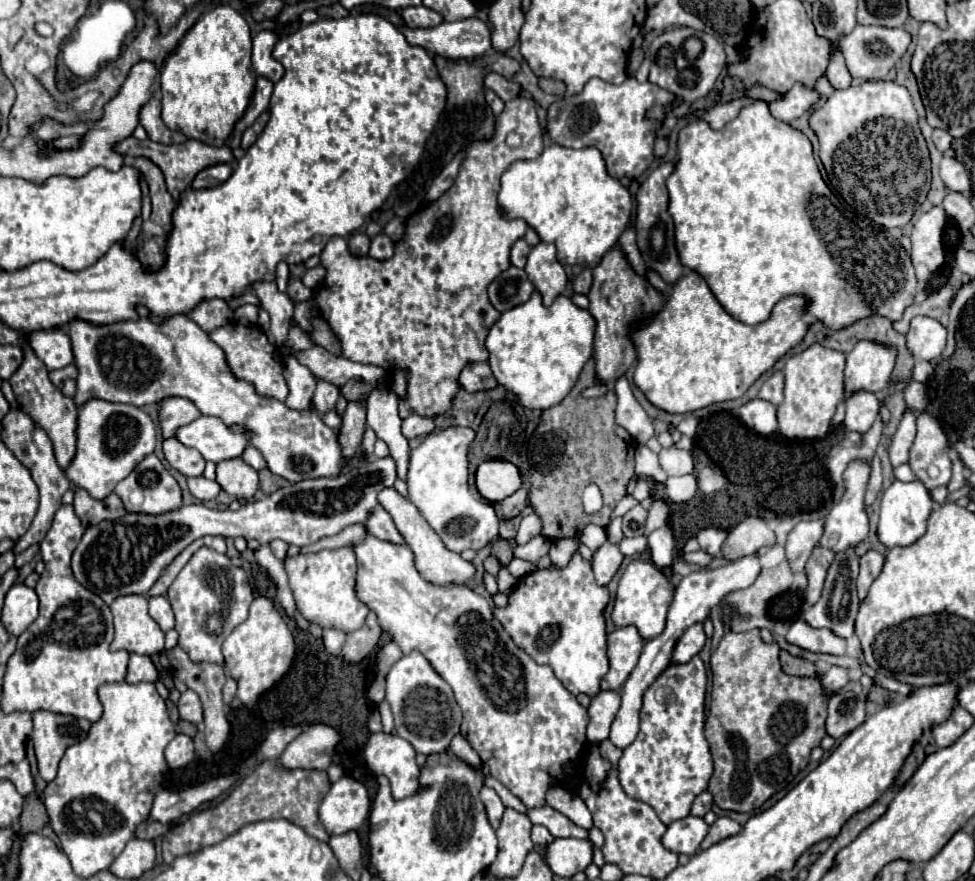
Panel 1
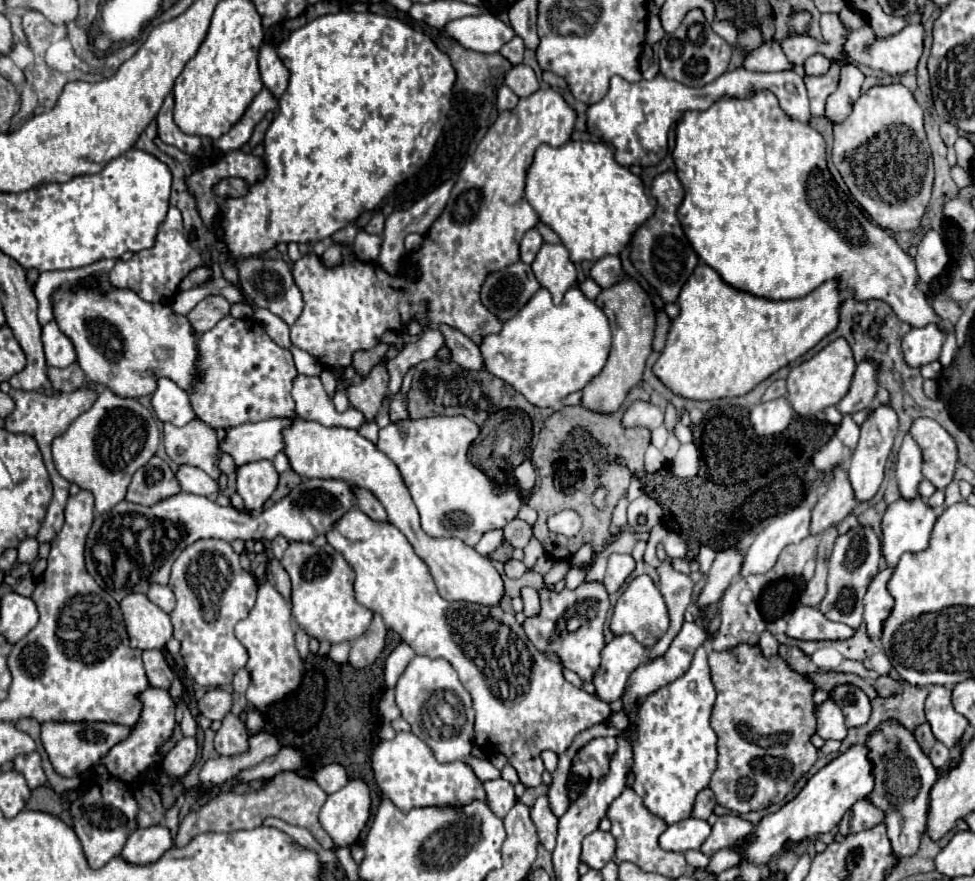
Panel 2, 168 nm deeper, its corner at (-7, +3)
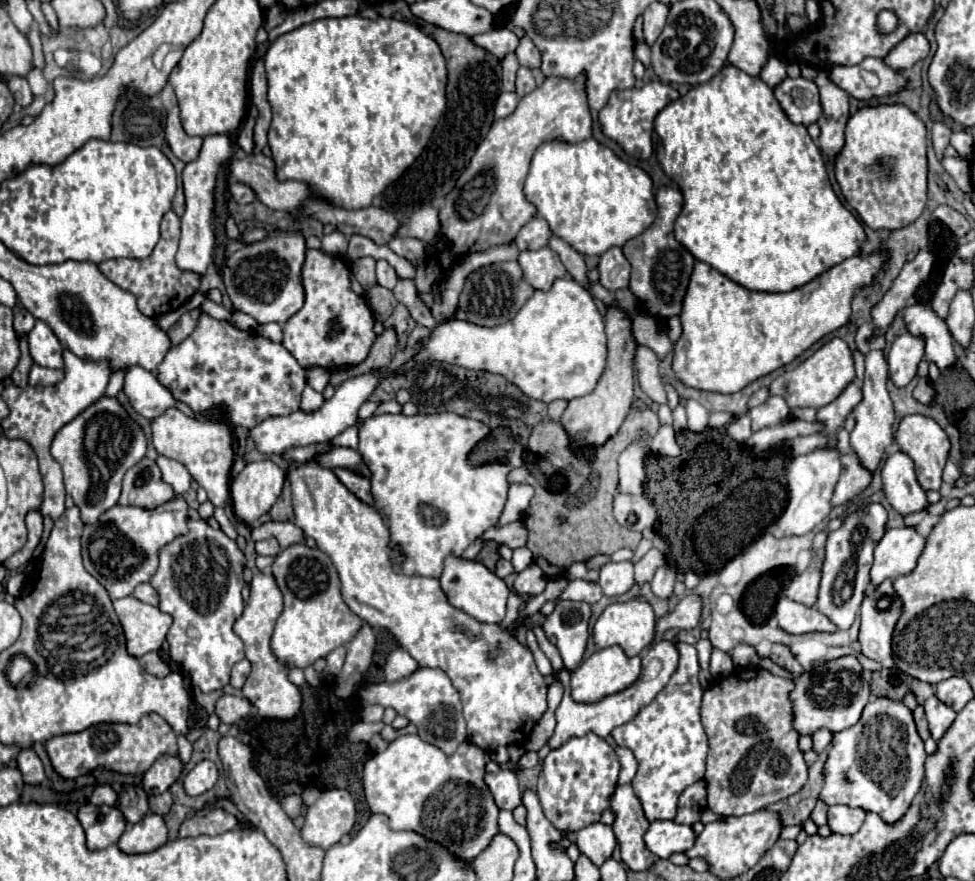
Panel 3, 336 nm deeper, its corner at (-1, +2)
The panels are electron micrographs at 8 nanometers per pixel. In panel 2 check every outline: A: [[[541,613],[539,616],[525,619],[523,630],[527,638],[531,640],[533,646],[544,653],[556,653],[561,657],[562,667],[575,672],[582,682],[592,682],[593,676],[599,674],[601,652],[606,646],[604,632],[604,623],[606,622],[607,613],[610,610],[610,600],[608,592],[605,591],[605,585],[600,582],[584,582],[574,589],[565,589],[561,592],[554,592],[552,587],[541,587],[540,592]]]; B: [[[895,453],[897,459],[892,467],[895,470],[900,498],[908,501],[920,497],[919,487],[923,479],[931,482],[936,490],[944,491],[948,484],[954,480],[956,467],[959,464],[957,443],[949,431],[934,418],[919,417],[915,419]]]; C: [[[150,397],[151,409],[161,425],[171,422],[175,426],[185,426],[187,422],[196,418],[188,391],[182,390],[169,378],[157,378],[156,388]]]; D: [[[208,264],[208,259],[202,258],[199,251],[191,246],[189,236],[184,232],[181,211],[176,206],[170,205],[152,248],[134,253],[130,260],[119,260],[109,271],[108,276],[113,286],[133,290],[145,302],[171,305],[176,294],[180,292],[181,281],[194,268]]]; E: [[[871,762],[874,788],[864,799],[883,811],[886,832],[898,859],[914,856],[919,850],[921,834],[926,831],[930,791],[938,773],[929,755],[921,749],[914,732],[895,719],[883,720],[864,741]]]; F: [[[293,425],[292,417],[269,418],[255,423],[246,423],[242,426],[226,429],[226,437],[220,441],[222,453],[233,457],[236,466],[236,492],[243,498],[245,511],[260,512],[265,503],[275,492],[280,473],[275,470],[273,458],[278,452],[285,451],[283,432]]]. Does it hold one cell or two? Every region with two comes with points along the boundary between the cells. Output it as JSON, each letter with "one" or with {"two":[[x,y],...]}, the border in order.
{"A":"one","B":{"two":[[908,432],[920,450],[921,472],[924,478]]},"C":"one","D":"one","E":"one","F":{"two":[[272,461],[251,461],[236,469]]}}

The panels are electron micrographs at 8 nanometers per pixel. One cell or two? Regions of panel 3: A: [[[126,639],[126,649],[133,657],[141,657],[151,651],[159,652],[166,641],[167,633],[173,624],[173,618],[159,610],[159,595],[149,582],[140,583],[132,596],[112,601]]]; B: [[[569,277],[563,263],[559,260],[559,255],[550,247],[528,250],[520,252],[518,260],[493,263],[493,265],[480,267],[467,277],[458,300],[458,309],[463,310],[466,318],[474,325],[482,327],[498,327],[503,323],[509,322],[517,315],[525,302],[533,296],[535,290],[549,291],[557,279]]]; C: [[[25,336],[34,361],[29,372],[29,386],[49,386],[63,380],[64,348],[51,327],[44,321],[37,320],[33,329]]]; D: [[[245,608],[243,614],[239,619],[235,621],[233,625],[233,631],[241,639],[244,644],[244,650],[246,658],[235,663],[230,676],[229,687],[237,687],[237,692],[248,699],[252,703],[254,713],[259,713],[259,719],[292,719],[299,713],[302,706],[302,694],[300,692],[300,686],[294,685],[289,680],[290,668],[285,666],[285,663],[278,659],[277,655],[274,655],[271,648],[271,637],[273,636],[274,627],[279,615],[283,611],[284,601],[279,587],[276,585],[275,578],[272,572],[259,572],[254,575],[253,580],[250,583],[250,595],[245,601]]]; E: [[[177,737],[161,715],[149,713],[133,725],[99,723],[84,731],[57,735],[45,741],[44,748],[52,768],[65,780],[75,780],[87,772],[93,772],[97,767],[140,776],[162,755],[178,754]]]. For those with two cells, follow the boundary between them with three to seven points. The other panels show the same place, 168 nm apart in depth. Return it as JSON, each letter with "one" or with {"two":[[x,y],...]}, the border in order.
{"A":{"two":[[132,596],[145,602],[157,607]]},"B":{"two":[[518,260],[517,262],[523,277],[535,289]]},"C":{"two":[[34,364],[61,368],[63,370]]},"D":{"two":[[246,657],[250,664],[250,670],[240,691]]},"E":"one"}

